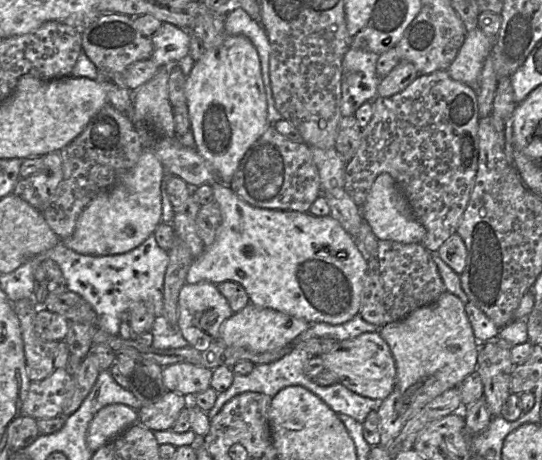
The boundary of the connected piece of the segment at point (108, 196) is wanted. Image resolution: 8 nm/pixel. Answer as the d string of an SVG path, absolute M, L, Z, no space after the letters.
M149 149L109 189L99 193L79 215L71 236L60 240L80 254L112 255L132 250L152 235L162 220L161 184L166 172Z

